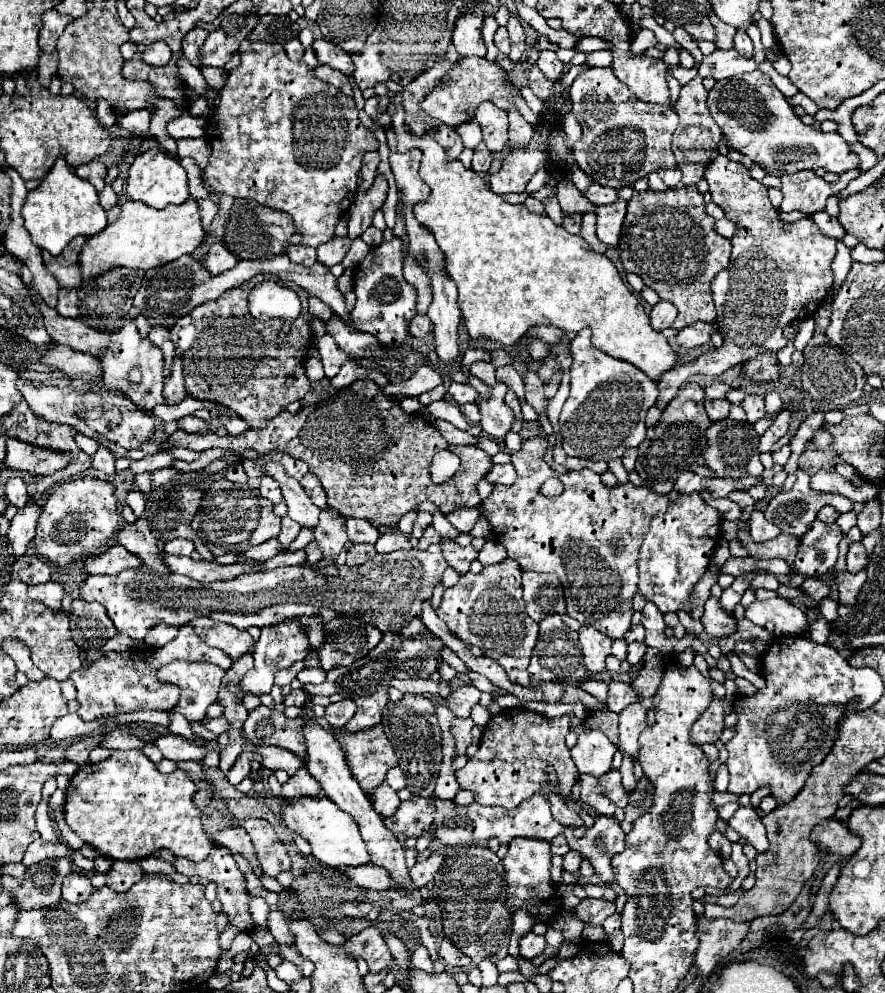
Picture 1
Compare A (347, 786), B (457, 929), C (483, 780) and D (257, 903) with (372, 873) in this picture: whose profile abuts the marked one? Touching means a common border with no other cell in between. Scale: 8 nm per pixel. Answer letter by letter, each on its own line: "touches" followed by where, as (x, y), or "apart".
A: touches (388, 871)
B: apart
C: apart
D: apart

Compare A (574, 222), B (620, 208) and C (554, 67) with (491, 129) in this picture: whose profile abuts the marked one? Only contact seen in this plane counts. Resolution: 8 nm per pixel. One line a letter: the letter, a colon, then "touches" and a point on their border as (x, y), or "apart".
A: apart
B: apart
C: apart

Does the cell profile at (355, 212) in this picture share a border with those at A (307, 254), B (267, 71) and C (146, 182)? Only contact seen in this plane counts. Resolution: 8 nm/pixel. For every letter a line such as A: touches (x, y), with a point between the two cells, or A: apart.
A: apart
B: touches (351, 203)
C: apart

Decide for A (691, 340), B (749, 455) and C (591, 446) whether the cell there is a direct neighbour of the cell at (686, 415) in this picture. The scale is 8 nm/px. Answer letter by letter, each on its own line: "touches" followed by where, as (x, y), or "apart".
A: apart
B: touches (706, 439)
C: touches (643, 439)

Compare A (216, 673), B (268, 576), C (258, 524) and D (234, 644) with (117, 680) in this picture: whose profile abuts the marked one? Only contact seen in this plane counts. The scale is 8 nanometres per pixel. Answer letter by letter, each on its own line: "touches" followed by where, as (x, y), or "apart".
A: touches (187, 662)
B: touches (183, 623)
C: apart
D: touches (211, 645)

